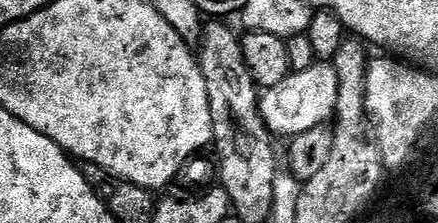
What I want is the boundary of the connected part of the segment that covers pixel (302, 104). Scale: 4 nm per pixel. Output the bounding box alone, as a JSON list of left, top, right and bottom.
[261,63,340,139]

